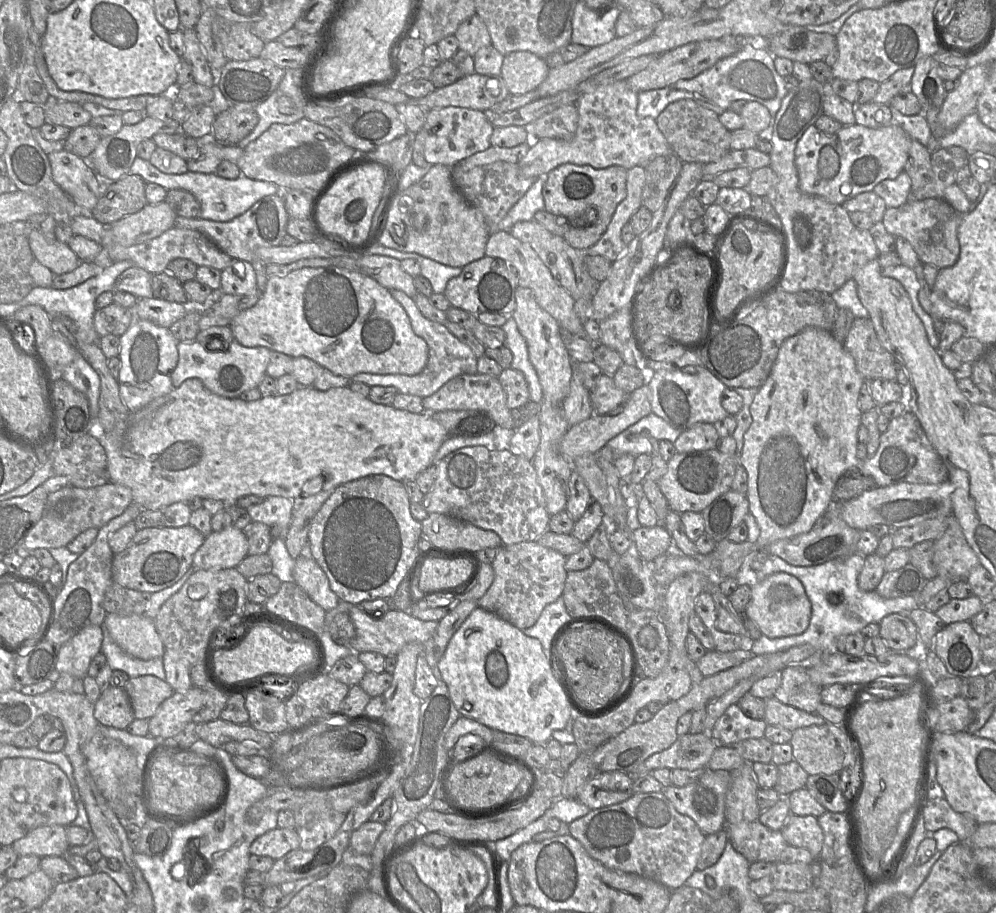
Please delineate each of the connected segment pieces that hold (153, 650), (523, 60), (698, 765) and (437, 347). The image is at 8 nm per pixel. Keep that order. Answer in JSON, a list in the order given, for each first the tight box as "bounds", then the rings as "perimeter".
[{"bounds":[105,615,164,660],"perimeter":[[[106,615],[105,627],[115,643],[127,654],[142,660],[162,658],[164,644],[156,630],[154,619],[138,615]]]},{"bounds":[500,51,549,95],"perimeter":[[[516,51],[504,56],[500,76],[509,93],[519,95],[537,89],[549,71],[545,59],[529,51]]]},{"bounds":[626,733,718,781],"perimeter":[[[687,733],[678,736],[669,748],[648,757],[634,772],[626,774],[634,781],[660,768],[704,769],[718,745],[709,733]]]},{"bounds":[351,289,477,398],"perimeter":[[[391,289],[392,297],[406,311],[414,333],[424,339],[428,346],[428,361],[425,368],[416,375],[358,373],[351,381],[362,382],[369,387],[393,386],[399,393],[425,398],[437,392],[449,380],[464,374],[477,374],[477,357],[473,351],[457,339],[444,325],[427,319],[418,309],[414,300],[403,291]]]}]

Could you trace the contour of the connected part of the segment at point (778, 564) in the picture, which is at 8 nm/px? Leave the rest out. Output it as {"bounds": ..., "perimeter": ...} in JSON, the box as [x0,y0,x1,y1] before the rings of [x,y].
{"bounds":[750,553,922,655],"perimeter":[[[854,553],[847,558],[836,558],[814,566],[794,566],[776,555],[768,554],[768,556],[763,567],[756,571],[757,576],[785,572],[799,579],[811,602],[811,619],[808,628],[799,635],[768,638],[762,634],[760,638],[752,642],[750,647],[750,651],[755,655],[786,651],[791,647],[803,644],[813,646],[817,654],[829,655],[839,652],[837,650],[839,637],[859,633],[862,628],[870,623],[879,624],[887,615],[893,613],[908,614],[910,611],[922,607],[911,596],[884,598],[875,590],[862,591],[858,587],[858,576],[863,568],[866,556],[862,556],[859,553]]]}

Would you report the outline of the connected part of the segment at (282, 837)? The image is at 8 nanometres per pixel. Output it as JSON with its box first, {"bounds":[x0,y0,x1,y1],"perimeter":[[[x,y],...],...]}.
{"bounds":[250,828,300,860],"perimeter":[[[276,828],[256,838],[250,845],[250,855],[268,856],[274,860],[300,848],[295,829]]]}

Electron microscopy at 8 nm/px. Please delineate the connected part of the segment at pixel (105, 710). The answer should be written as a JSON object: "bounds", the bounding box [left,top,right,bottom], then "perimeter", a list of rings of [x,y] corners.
{"bounds":[94,686,135,729],"perimeter":[[[110,686],[103,690],[94,704],[94,717],[103,726],[126,729],[135,715],[124,688]]]}

